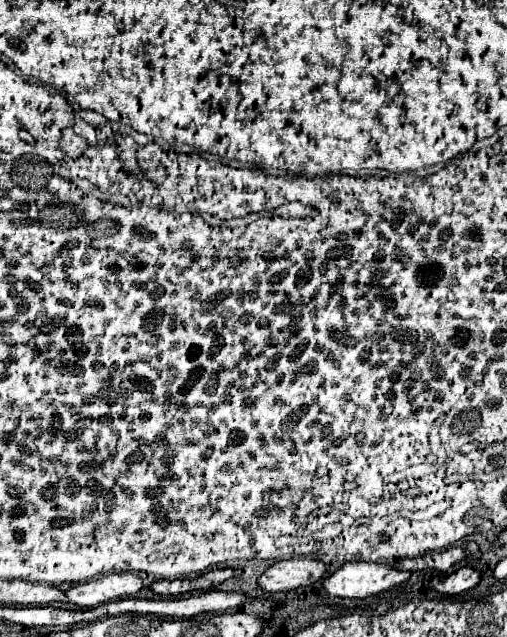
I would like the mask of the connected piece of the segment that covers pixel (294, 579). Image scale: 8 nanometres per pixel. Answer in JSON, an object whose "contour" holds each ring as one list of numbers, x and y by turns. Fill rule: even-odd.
{"contour":[[293,557,293,559,273,563,269,569,265,569,265,573,257,579,257,583,263,591,269,591,269,593,291,591,319,581,325,569,327,569,325,563,317,559]]}

